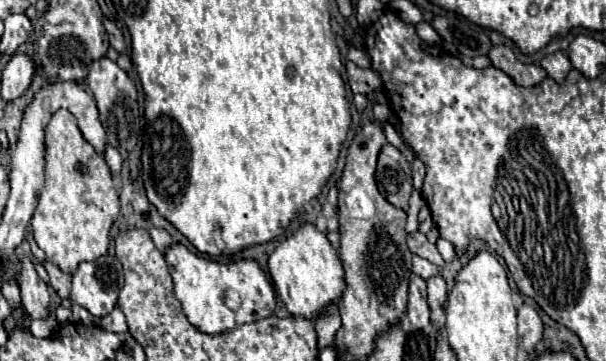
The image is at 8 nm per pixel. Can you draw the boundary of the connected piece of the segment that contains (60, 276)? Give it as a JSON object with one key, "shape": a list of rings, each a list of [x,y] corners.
{"shape":[[[45,259],[45,263],[43,263],[43,267],[47,269],[47,273],[49,273],[49,279],[51,279],[51,287],[59,293],[59,297],[63,299],[63,301],[67,301],[69,303],[69,291],[71,291],[71,275],[69,273],[63,273],[59,267],[55,267],[51,261],[47,261]]]}

